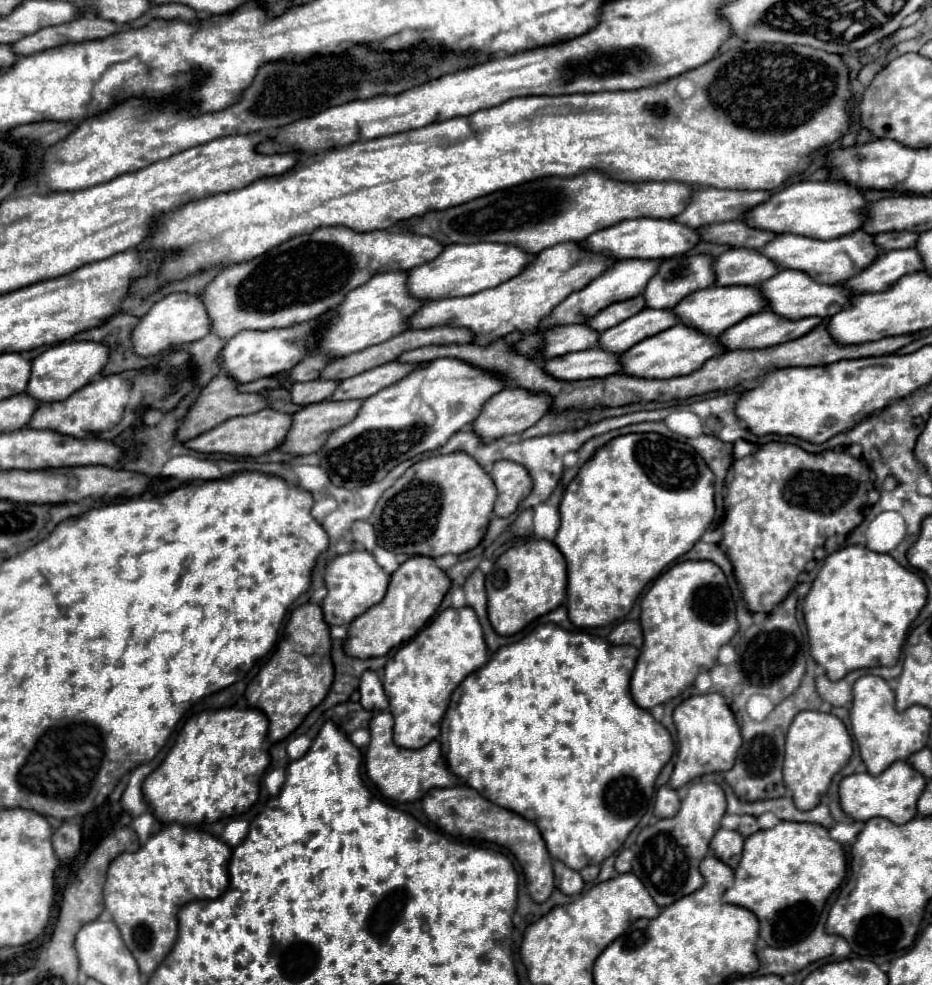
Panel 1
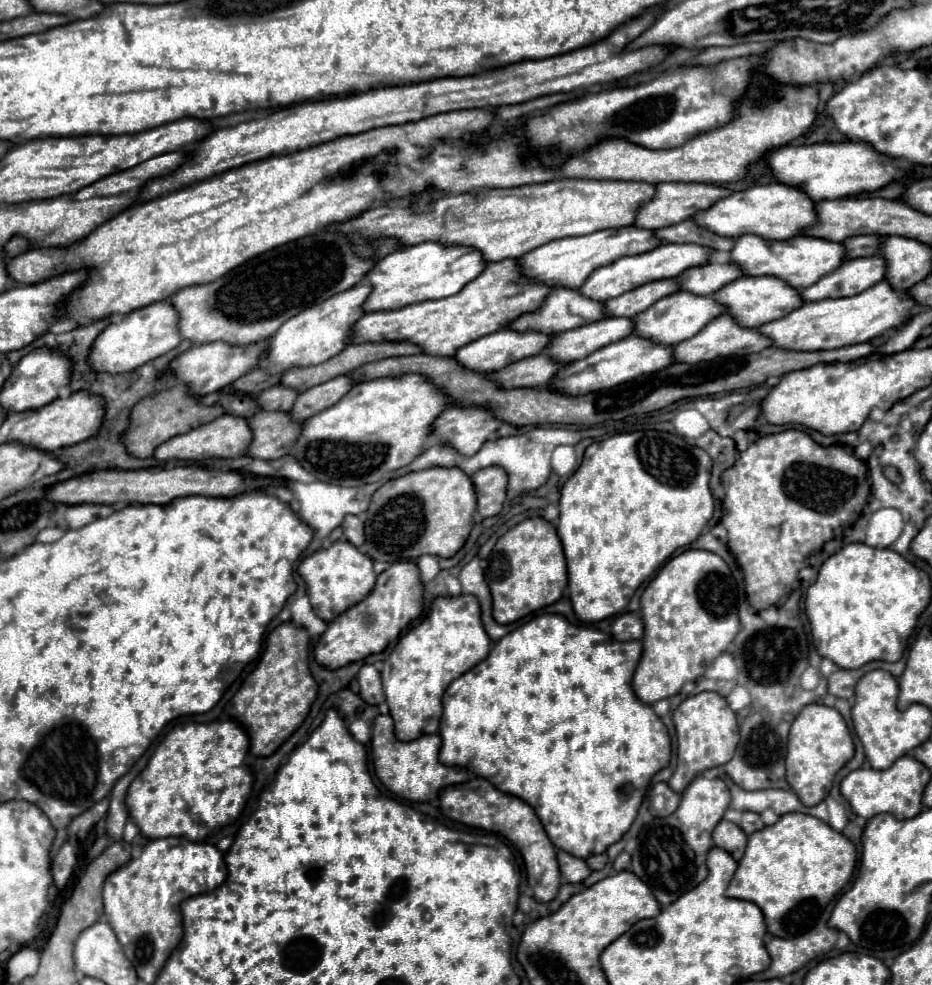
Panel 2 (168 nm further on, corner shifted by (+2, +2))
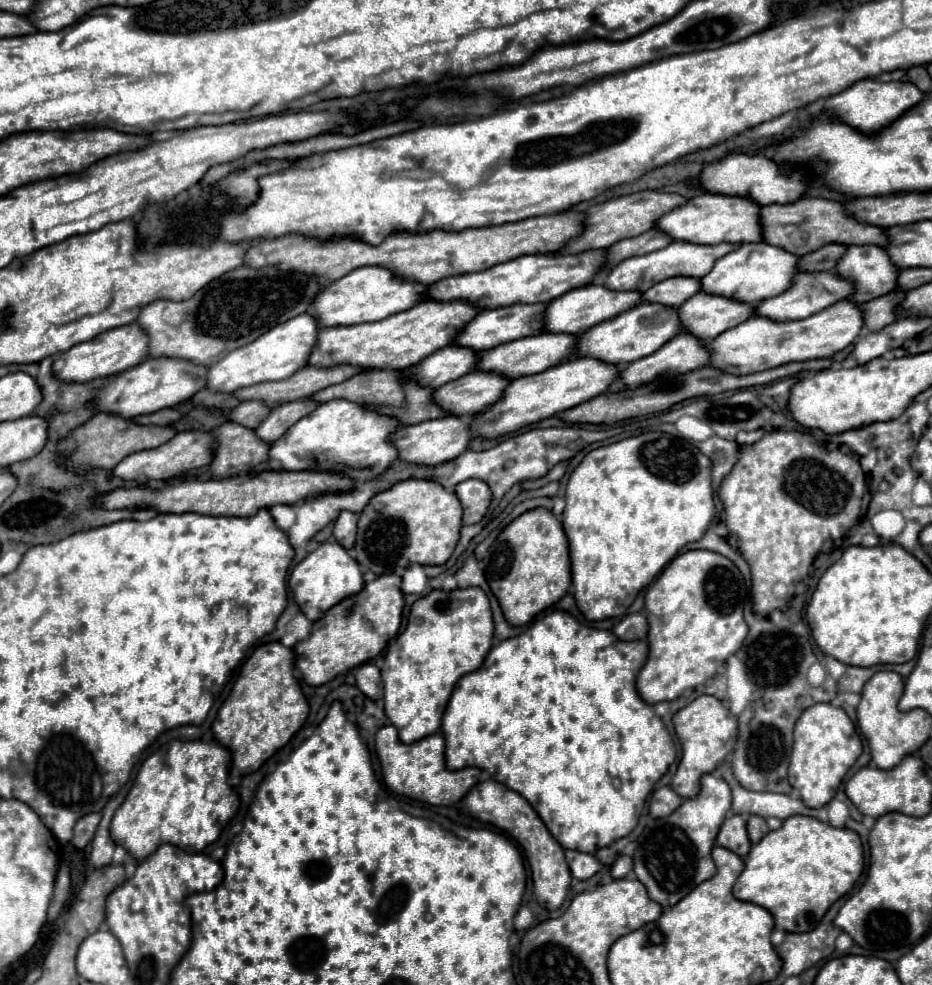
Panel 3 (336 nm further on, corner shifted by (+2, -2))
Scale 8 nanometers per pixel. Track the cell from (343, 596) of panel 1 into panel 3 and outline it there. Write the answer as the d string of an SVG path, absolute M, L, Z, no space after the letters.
M324 542L314 552L310 552L300 564L294 566L294 570L290 572L288 586L292 588L300 610L308 616L308 620L316 622L338 602L358 594L364 588L364 576L360 572L358 562L348 554L346 548L342 548L340 544Z

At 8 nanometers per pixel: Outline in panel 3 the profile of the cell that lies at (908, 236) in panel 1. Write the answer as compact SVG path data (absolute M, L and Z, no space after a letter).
M828 244L822 246L820 250L806 254L800 258L800 270L806 272L824 272L824 270L834 270L844 256L846 246L844 244Z

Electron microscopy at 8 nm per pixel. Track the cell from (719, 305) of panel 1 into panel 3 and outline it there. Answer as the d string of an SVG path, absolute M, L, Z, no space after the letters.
M642 302L640 306L586 330L578 340L576 356L592 356L608 364L626 366L630 362L636 362L640 358L654 354L658 348L662 348L666 342L670 342L674 336L682 332L684 332L684 326L682 326L678 308Z

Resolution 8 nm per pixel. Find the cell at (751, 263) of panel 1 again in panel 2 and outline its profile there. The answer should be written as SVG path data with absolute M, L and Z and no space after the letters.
M708 262L704 266L694 266L684 270L676 280L680 282L680 290L696 294L696 296L710 296L728 282L742 276L742 270L736 264L714 264Z

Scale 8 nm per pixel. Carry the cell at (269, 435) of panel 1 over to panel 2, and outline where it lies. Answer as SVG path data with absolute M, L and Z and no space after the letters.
M224 414L200 428L194 428L182 436L176 436L176 438L170 438L168 442L160 444L156 450L154 450L154 458L156 460L162 460L162 462L168 462L168 460L206 460L206 458L236 458L236 456L242 456L248 448L252 440L252 430L248 428L246 420L244 418L238 418L238 416L230 416L230 414Z

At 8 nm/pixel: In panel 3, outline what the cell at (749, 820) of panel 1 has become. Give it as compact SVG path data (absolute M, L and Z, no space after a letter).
M748 816L748 836L752 840L752 844L756 844L760 838L764 838L764 834L768 834L768 826L766 820L760 816Z

